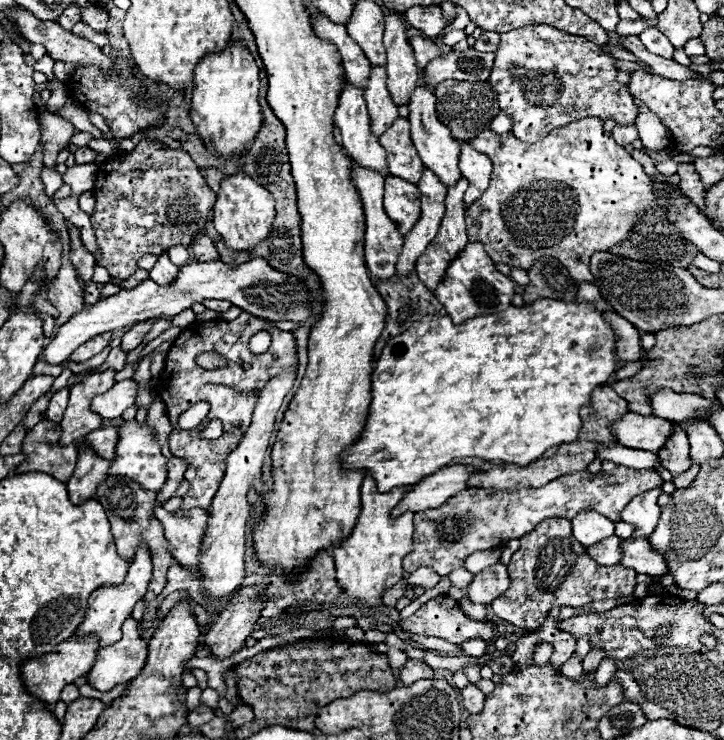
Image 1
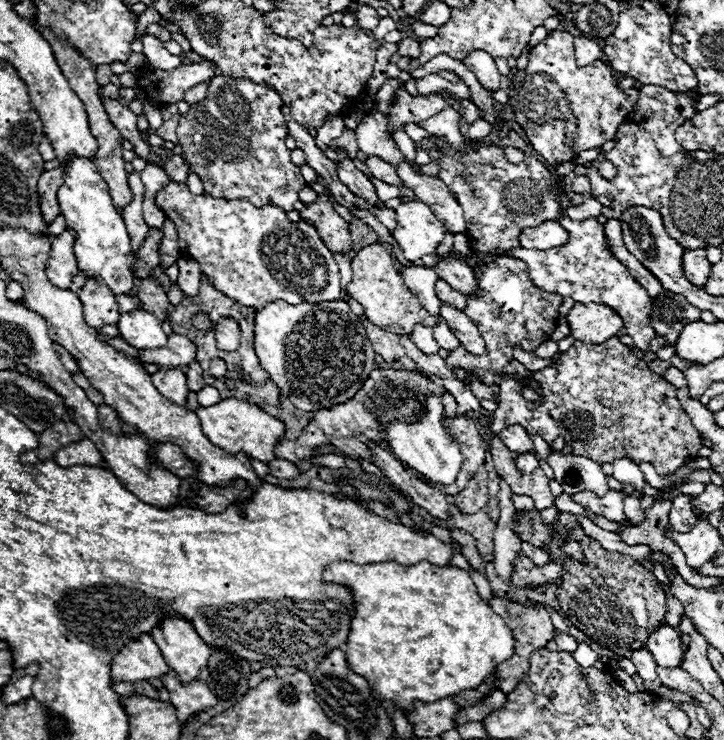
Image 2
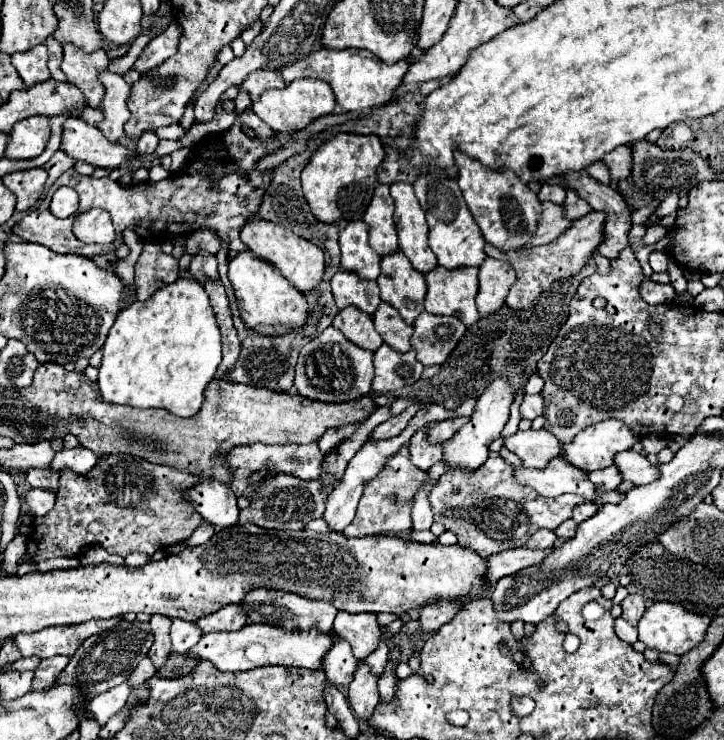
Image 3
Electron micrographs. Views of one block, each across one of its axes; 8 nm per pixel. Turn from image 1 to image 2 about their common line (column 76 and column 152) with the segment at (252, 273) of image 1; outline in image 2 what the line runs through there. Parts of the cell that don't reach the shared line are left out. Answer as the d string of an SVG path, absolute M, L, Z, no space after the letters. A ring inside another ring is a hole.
M144 308L122 314L118 320L118 332L134 348L160 348L168 340L160 328L160 320Z

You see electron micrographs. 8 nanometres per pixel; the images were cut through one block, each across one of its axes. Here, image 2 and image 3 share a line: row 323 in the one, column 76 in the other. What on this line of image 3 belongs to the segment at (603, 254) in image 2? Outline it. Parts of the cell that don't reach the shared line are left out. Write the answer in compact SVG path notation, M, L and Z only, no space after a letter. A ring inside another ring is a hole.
M116 616L112 620L92 620L82 624L70 624L70 626L48 626L40 632L32 634L18 634L12 638L12 642L18 646L22 656L38 656L38 658L50 658L58 654L72 656L76 648L94 634L100 634L102 630L114 628L116 624L122 624L124 618Z

